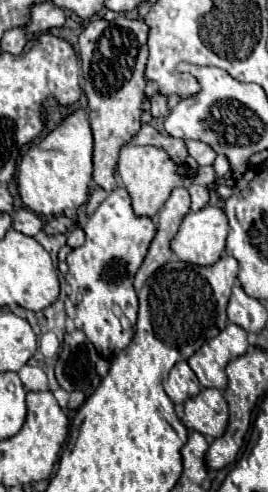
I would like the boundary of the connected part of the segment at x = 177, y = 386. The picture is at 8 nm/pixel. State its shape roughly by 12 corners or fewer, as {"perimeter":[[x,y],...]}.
{"perimeter":[[177,362],[163,382],[167,396],[181,404],[201,384],[187,362]]}

